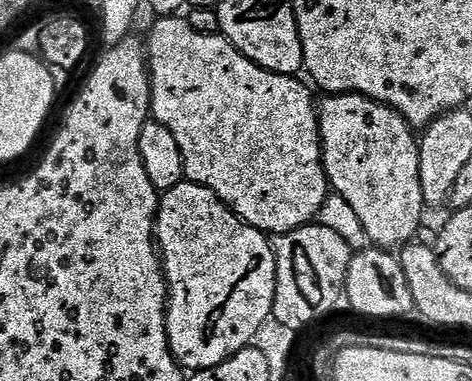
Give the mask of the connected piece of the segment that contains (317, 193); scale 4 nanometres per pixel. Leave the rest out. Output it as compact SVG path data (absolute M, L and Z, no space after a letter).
M184 16L163 17L154 20L153 30L147 40L147 64L149 66L149 87L151 90L152 120L163 123L171 135L179 142L179 151L183 151L185 176L196 185L213 189L217 198L231 210L236 217L243 219L251 227L266 235L280 235L290 233L299 227L318 220L318 213L331 194L331 186L325 174L325 164L321 154L321 118L319 105L313 101L314 90L308 84L304 85L297 75L287 73L272 73L269 69L259 67L251 59L247 59L227 40L215 33L200 33L191 27L191 23Z

